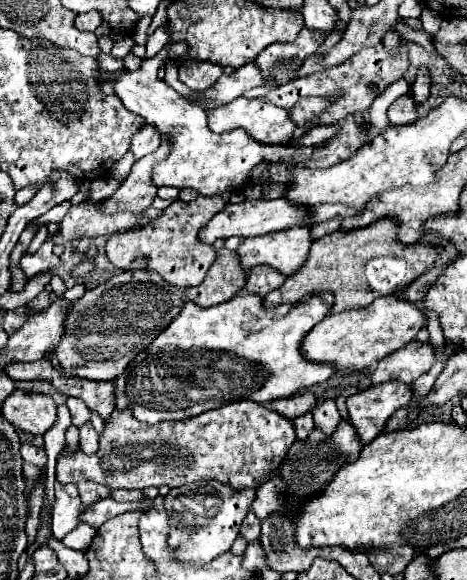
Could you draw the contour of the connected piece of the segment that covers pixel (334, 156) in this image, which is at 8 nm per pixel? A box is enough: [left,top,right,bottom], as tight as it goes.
[95,39,367,195]

